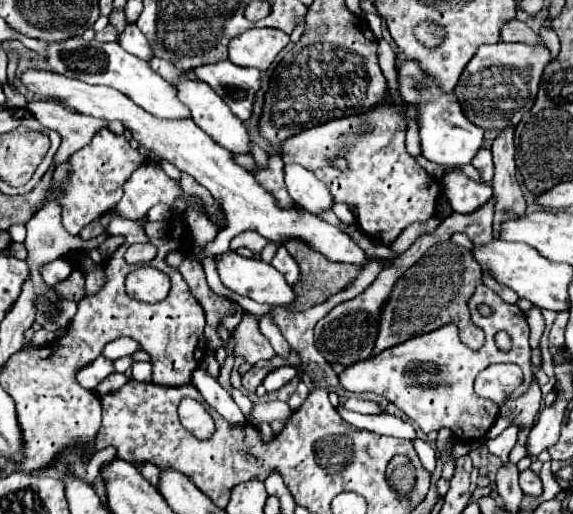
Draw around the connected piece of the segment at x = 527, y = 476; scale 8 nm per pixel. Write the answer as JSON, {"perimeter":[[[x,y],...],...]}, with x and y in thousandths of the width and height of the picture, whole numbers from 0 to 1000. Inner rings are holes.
{"perimeter":[[[925,911],[908,918],[908,949],[914,953],[914,961],[921,965],[942,965],[949,953],[946,953],[946,938],[939,930],[939,922],[932,922]]]}

